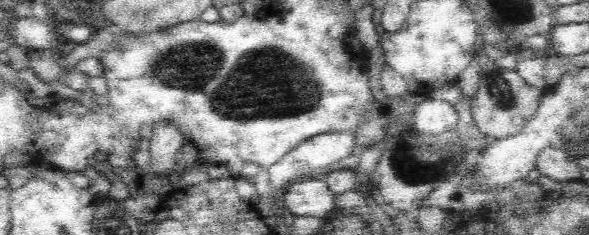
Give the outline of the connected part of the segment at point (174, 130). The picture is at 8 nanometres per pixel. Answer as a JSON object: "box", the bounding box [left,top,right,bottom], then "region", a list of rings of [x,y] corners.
{"box":[143,123,185,177],"region":[[[155,123],[153,137],[149,143],[149,165],[143,169],[153,177],[169,175],[179,171],[181,163],[177,161],[181,147],[185,145],[185,135],[173,123]]]}

